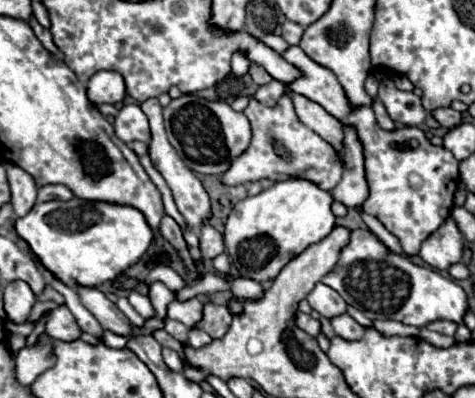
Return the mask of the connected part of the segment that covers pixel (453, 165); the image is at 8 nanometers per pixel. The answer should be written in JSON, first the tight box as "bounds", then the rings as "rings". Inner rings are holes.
{"bounds":[283,46,459,256],"rings":[[[291,46],[283,56],[287,62],[293,62],[293,66],[301,66],[305,74],[305,78],[297,78],[297,82],[293,82],[293,92],[323,106],[343,126],[355,128],[363,146],[365,178],[369,184],[369,196],[361,208],[365,214],[375,216],[391,234],[395,234],[407,254],[415,256],[427,234],[435,232],[441,222],[451,216],[453,194],[459,184],[459,162],[447,148],[433,146],[417,126],[405,126],[393,132],[383,130],[377,124],[371,106],[353,106],[347,100],[347,94],[337,76],[329,68],[313,62],[299,46]],[[411,138],[419,140],[417,154],[403,154],[403,150],[393,148],[395,142],[405,142]]]}

